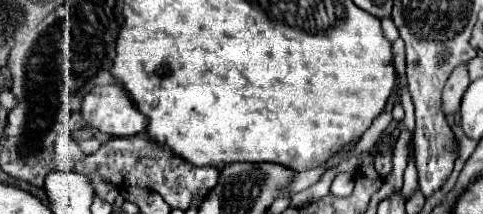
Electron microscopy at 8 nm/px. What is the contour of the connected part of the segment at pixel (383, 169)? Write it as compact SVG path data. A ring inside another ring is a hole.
M390 137L378 147L378 151L382 151L380 157L376 157L374 161L374 169L378 171L378 175L386 177L390 171L392 171L392 151L388 149L388 143L390 143Z

